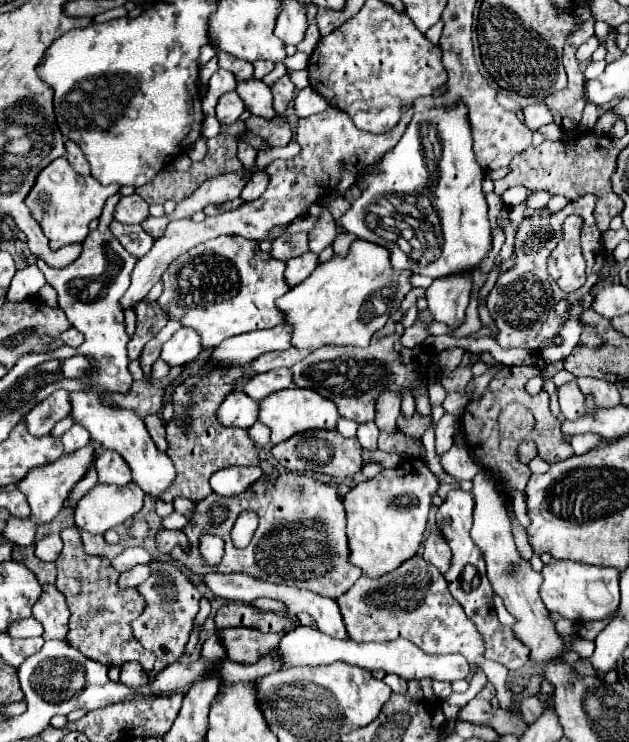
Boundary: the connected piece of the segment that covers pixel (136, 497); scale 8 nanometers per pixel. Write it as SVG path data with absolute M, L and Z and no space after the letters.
M129 481L123 487L115 485L95 485L87 495L81 497L81 501L75 507L75 527L93 535L103 535L107 529L113 529L121 523L125 523L129 517L137 515L143 507L143 489L135 485L135 481Z

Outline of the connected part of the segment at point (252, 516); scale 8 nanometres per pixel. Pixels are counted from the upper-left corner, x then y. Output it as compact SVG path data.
M244 511L239 515L231 530L231 539L237 548L245 548L249 545L258 522L258 515L254 511Z

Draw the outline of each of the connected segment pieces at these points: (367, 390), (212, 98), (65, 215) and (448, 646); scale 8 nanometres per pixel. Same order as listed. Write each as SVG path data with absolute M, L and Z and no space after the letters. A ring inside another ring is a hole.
M401 311L391 313L387 325L371 337L369 347L321 347L313 351L309 357L299 361L291 367L293 373L293 385L317 391L323 397L329 397L337 409L339 415L345 419L353 419L357 423L373 421L375 419L375 403L381 391L391 389L401 393L401 389L411 391L411 381L425 371L425 365L429 363L429 355L421 353L419 349L407 351L399 343L399 337L403 333L401 325Z
M217 69L209 81L209 93L207 97L203 99L203 113L209 117L209 115L215 115L215 105L219 101L219 97L223 93L229 93L229 91L235 91L237 87L237 79L231 71L227 69Z
M65 157L55 159L53 163L49 163L39 175L35 185L31 187L31 193L27 195L27 207L31 211L31 215L35 217L35 221L41 225L43 235L49 239L49 247L53 251L57 251L59 247L67 245L67 243L75 243L75 241L83 241L89 233L89 223L91 219L97 219L103 211L105 201L115 195L119 189L119 185L101 185L97 179L93 179L91 175L83 177L77 175L69 161Z
M421 555L407 559L399 569L383 575L383 577L361 577L347 593L337 599L341 607L341 615L345 621L345 629L349 639L363 641L391 641L397 637L413 641L419 649L429 655L447 655L461 653L469 665L485 669L487 679L495 685L496 698L500 707L514 711L511 702L513 693L505 685L507 669L503 665L487 661L483 649L483 637L479 637L477 627L467 619L463 607L451 597L447 589L445 577L433 565L427 565Z

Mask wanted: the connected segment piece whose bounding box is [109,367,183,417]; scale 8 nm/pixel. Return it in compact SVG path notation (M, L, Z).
M171 367L169 375L163 379L145 377L143 381L133 381L127 393L111 393L111 403L133 409L139 417L147 417L151 413L159 413L163 407L163 399L167 387L173 387L181 375L183 367Z

